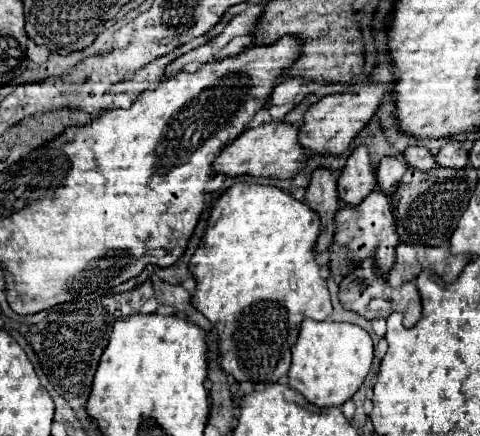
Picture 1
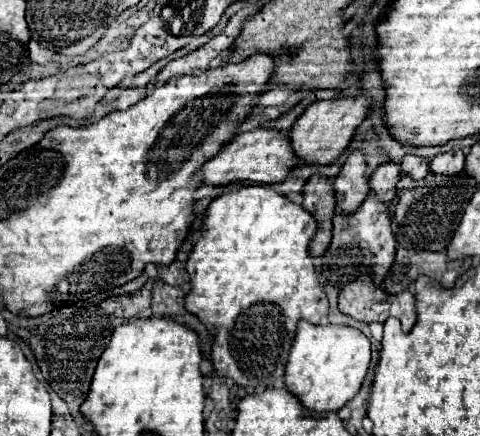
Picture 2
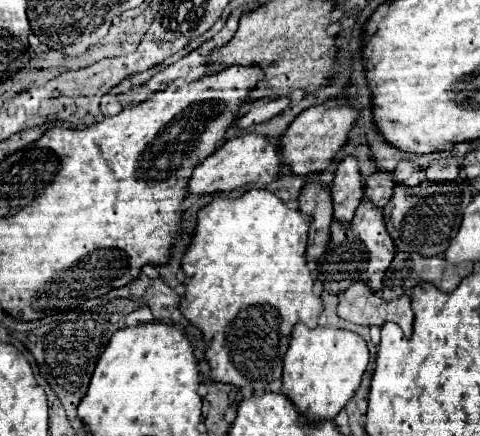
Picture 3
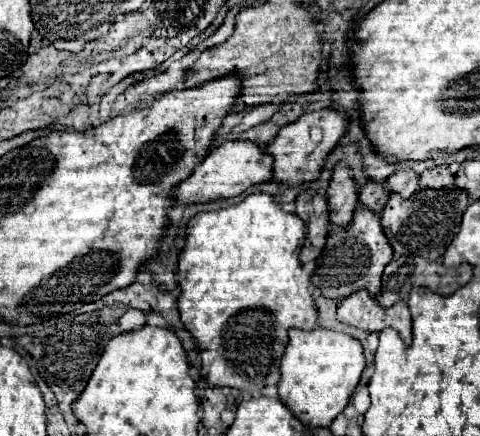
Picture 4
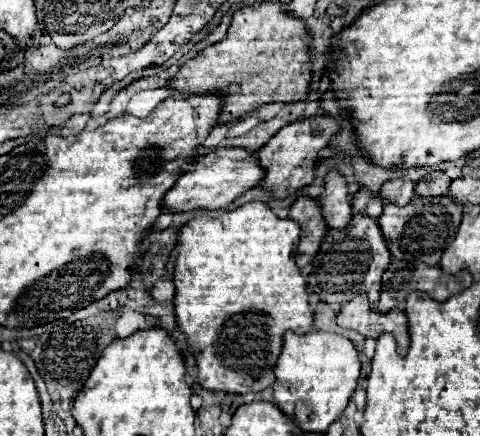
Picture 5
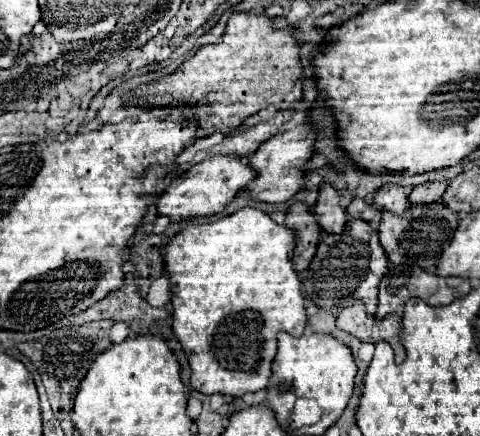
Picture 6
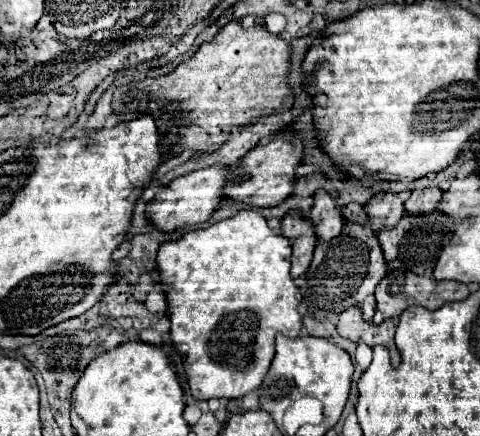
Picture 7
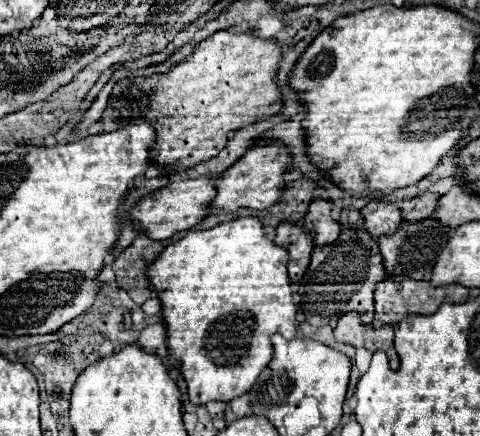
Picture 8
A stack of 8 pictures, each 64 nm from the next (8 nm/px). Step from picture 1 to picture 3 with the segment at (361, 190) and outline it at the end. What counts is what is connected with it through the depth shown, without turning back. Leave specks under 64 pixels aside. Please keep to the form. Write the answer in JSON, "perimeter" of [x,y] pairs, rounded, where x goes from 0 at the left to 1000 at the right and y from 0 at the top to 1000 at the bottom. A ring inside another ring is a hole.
{"perimeter":[[[721,358],[704,376],[700,404],[688,422],[688,445],[696,463],[696,505],[708,505],[713,514],[729,509],[746,468],[758,454],[758,422],[750,413],[742,362]]]}

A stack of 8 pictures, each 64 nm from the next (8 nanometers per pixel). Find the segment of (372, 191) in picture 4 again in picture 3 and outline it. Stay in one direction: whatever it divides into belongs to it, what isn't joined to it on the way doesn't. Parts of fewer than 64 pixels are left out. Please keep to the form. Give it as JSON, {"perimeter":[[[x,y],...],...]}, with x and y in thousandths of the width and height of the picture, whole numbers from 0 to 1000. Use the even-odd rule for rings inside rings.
{"perimeter":[[[779,394],[758,417],[758,450],[775,459],[775,468],[783,468],[788,477],[800,477],[808,468],[817,436],[821,436],[817,399],[804,399],[804,394]]]}

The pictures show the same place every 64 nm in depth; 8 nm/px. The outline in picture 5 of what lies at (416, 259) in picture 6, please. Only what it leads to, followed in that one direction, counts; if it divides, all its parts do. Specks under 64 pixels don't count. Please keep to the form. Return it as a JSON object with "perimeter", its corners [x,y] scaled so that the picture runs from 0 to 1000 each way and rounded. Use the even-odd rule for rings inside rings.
{"perimeter":[[[863,450],[854,468],[842,477],[825,468],[804,468],[796,495],[788,500],[788,518],[796,528],[800,555],[817,583],[817,592],[829,596],[875,596],[892,610],[913,610],[921,578],[942,555],[954,518],[963,505],[963,468],[933,450],[913,454],[875,454]]]}

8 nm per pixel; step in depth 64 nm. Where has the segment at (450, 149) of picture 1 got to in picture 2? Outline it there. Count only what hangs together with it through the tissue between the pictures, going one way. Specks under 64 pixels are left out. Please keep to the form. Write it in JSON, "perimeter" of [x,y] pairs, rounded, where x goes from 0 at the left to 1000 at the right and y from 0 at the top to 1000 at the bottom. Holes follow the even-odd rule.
{"perimeter":[[[938,344],[929,353],[904,358],[896,367],[896,394],[917,404],[950,404],[967,390],[967,353],[963,344]]]}

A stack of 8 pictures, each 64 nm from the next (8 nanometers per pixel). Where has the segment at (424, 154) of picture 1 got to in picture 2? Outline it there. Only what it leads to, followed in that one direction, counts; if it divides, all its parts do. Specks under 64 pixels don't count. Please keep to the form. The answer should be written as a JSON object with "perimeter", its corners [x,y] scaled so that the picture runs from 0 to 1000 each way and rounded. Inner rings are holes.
{"perimeter":[[[850,353],[833,372],[833,394],[846,399],[846,404],[854,404],[858,413],[875,413],[875,408],[883,408],[892,399],[892,372],[879,367],[879,362],[871,362],[871,358]]]}

